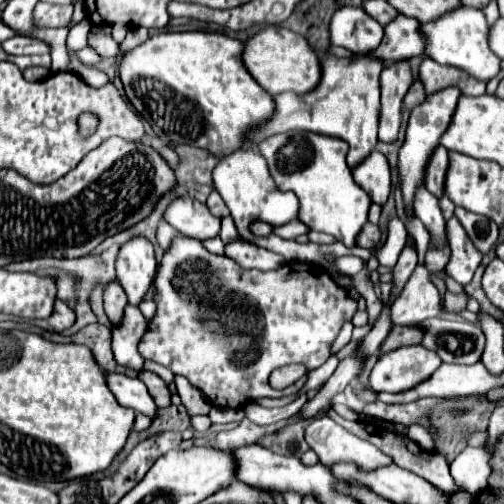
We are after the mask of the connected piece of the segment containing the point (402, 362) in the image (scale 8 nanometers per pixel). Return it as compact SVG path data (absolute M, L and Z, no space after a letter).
M403 346L383 354L369 374L369 384L375 392L401 392L427 380L441 364L441 358L417 346Z

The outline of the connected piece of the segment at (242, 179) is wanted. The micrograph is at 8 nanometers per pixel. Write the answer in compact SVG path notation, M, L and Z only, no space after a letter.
M257 146L235 150L235 154L221 158L213 170L213 184L215 184L215 190L221 194L221 198L225 200L227 208L231 210L231 218L237 226L239 236L243 236L249 242L253 242L253 232L249 230L251 222L263 220L263 222L269 222L271 226L281 226L297 218L299 200L291 192L277 190L273 178L269 176L267 162L259 154Z

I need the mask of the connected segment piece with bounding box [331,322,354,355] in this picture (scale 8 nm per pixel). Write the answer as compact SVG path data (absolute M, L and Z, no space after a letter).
M347 322L343 325L339 335L331 345L332 355L335 355L351 340L353 329L354 325L352 324L352 322Z

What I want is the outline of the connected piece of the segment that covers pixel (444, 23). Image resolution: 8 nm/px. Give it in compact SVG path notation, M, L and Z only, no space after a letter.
M459 6L455 10L449 10L441 18L435 18L435 22L421 24L419 30L425 36L425 56L429 56L431 60L461 68L479 80L491 80L499 74L501 60L489 48L489 42L487 42L489 24L483 16L483 10Z

